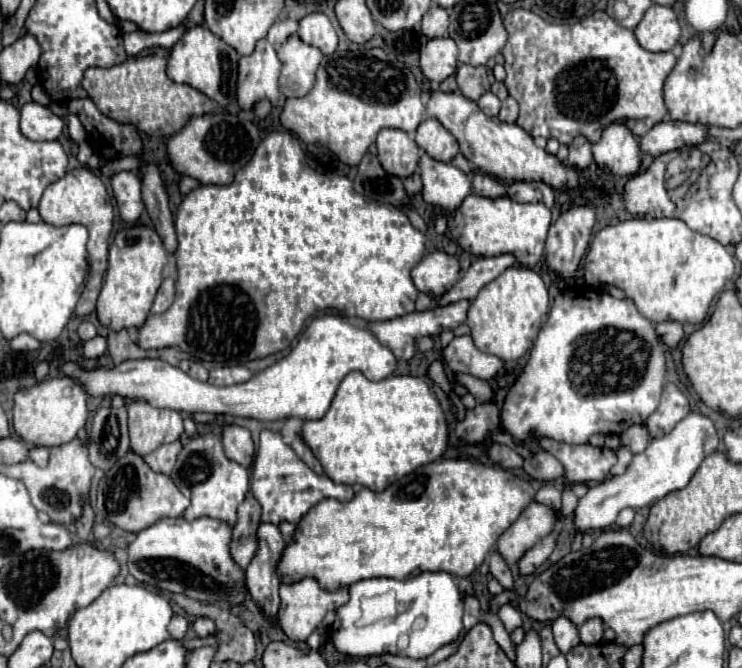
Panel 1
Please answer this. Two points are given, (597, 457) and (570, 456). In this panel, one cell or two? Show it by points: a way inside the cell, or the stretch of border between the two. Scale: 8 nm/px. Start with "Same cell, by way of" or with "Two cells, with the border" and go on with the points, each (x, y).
Same cell, by way of (584, 457)

